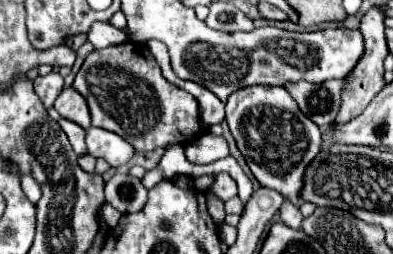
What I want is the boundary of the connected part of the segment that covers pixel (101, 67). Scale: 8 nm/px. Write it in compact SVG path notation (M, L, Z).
M125 42L93 50L77 72L73 88L85 96L93 126L119 134L135 150L155 150L171 142L189 144L203 134L197 100L163 78L145 44Z

